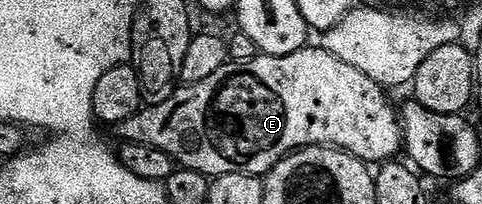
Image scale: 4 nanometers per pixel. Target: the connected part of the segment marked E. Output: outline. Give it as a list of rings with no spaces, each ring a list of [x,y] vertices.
[[[306,46],[300,48],[298,52],[292,52],[286,56],[266,56],[264,54],[253,54],[246,60],[237,63],[226,62],[219,70],[215,70],[215,74],[211,74],[211,78],[203,78],[203,82],[195,82],[194,84],[186,84],[178,87],[171,94],[171,98],[167,98],[167,102],[162,104],[154,104],[152,106],[142,106],[131,118],[127,118],[119,125],[119,132],[125,135],[124,139],[131,144],[146,144],[147,146],[155,146],[159,150],[163,150],[182,168],[190,168],[196,172],[202,172],[207,177],[222,176],[223,174],[247,174],[248,176],[266,177],[279,161],[289,155],[290,152],[296,152],[298,148],[308,148],[310,146],[332,146],[351,153],[355,158],[366,162],[389,162],[394,159],[393,156],[403,148],[403,133],[399,121],[398,113],[389,106],[386,89],[376,84],[371,78],[367,78],[367,74],[363,74],[363,70],[355,70],[355,66],[347,66],[347,62],[343,62],[339,58],[335,58],[335,54],[327,54],[327,50],[323,50],[319,46]]]

